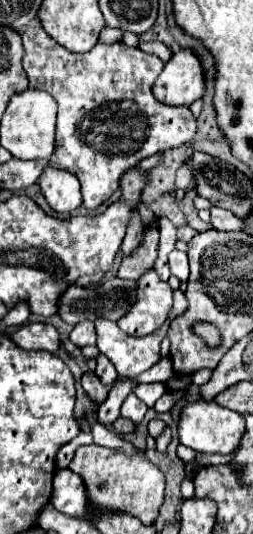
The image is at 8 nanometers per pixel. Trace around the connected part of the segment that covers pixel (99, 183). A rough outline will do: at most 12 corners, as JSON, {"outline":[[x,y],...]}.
{"outline":[[25,29],[29,85],[59,105],[49,165],[101,207],[129,167],[185,145],[159,57]]}

